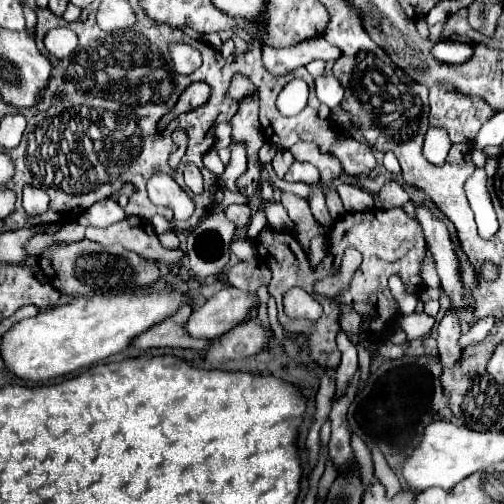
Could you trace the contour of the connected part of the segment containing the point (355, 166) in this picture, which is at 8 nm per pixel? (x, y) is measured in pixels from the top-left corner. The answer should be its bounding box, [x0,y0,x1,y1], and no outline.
[332,140,378,176]

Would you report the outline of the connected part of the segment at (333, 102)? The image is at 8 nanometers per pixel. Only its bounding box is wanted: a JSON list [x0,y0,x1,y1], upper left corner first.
[314,72,342,108]

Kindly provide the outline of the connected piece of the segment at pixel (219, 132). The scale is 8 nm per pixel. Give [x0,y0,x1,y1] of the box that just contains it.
[216,122,232,148]

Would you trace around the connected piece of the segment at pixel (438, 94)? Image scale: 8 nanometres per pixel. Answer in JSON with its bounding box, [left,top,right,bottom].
[430,84,496,144]

